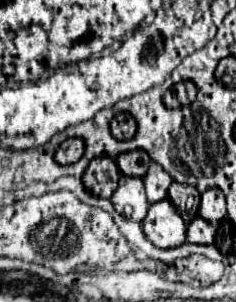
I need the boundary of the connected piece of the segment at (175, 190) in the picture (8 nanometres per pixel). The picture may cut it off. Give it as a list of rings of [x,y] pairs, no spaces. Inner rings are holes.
[[[173,181],[169,187],[169,199],[177,207],[177,211],[181,213],[185,223],[189,223],[189,221],[193,221],[193,217],[197,217],[199,191],[193,185]]]

